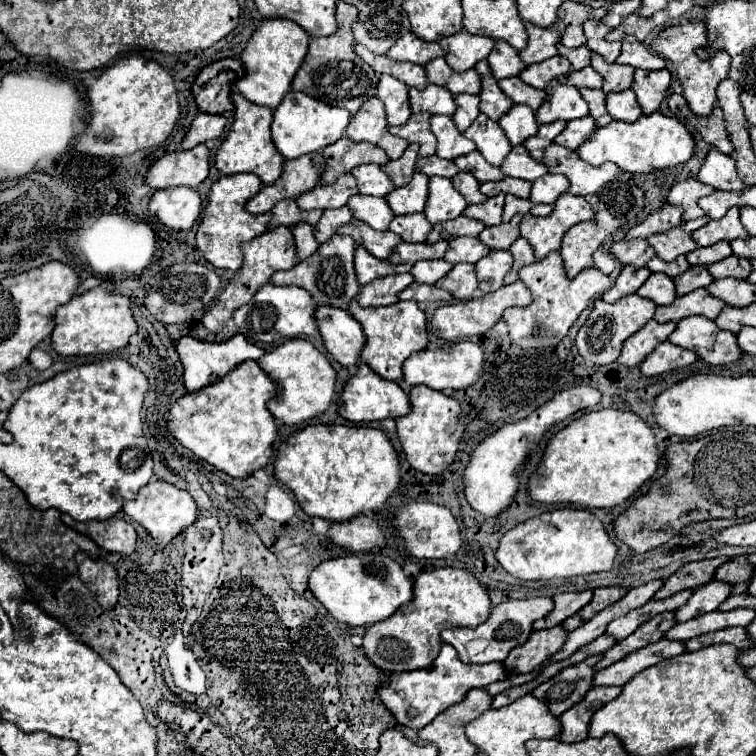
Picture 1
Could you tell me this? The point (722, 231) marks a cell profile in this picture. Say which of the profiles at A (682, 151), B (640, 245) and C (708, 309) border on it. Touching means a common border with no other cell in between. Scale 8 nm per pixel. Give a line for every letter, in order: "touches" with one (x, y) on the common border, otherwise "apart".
A: apart
B: apart
C: apart

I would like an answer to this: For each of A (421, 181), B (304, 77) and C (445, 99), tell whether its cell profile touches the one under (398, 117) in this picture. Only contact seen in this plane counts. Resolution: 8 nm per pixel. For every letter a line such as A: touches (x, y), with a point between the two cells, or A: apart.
A: apart
B: touches (376, 85)
C: touches (409, 101)

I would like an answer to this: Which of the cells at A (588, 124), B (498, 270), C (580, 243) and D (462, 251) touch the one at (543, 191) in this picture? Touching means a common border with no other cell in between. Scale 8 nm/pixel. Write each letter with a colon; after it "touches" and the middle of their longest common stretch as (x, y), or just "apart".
A: apart
B: apart
C: apart
D: apart

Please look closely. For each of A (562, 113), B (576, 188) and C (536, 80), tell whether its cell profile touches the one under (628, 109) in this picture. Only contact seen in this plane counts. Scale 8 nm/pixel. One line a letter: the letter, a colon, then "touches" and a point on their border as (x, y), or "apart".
A: apart
B: apart
C: apart

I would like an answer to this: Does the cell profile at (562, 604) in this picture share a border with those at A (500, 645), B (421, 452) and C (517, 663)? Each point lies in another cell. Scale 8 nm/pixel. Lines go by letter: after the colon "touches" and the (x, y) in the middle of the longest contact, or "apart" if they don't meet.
A: touches (550, 610)
B: apart
C: touches (549, 627)

